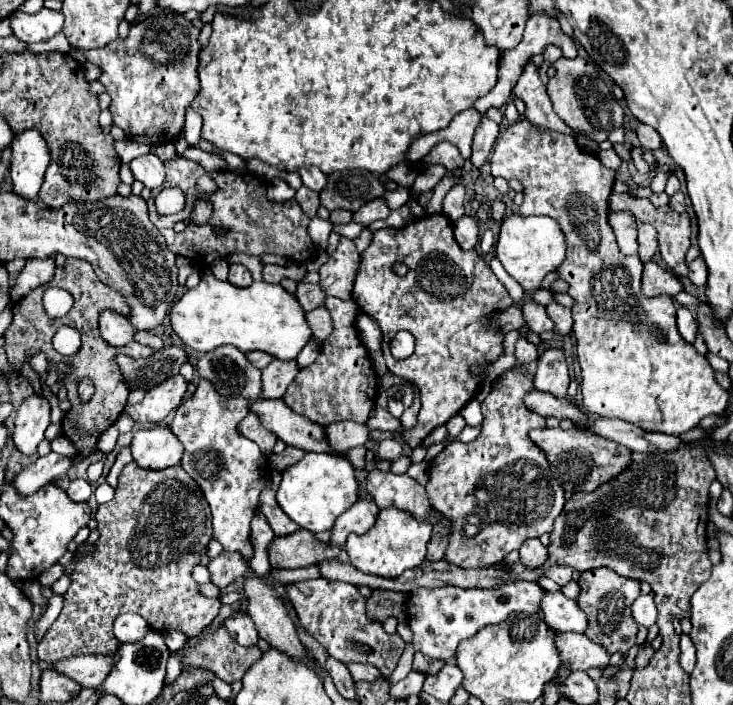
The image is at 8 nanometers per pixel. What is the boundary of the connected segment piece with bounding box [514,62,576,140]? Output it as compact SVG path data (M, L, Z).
M532 62L526 64L520 80L516 82L514 96L520 98L526 104L524 118L530 120L530 124L534 124L538 130L568 134L568 136L572 136L576 140L574 132L570 128L566 128L566 124L554 114L552 102L550 102L550 98L546 94L546 86L540 80L538 68Z

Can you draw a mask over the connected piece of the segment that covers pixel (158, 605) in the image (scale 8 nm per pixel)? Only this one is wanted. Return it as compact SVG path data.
M136 462L124 466L114 498L100 504L94 514L98 522L96 530L100 534L94 542L94 552L86 554L82 560L78 558L78 552L74 552L74 560L64 566L64 574L72 578L72 584L64 594L64 608L60 616L38 644L40 660L58 662L80 654L114 654L120 642L112 634L112 622L122 612L140 614L156 632L166 632L168 628L178 630L188 640L200 636L202 630L218 616L220 602L200 596L198 584L192 580L192 568L206 554L206 544L212 538L212 516L208 504L190 476L166 476L168 470L172 468L156 472L144 470Z

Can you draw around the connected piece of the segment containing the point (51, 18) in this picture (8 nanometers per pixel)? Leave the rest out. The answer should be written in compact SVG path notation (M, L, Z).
M42 8L38 14L24 14L18 10L18 14L12 14L10 18L10 28L12 34L20 42L46 42L50 40L56 32L62 30L64 16L62 12Z

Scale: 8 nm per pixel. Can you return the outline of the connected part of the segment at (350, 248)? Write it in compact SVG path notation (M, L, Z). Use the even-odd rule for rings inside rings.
M340 238L340 244L328 262L320 268L318 286L328 294L342 300L352 300L352 282L360 266L360 254L350 238Z

